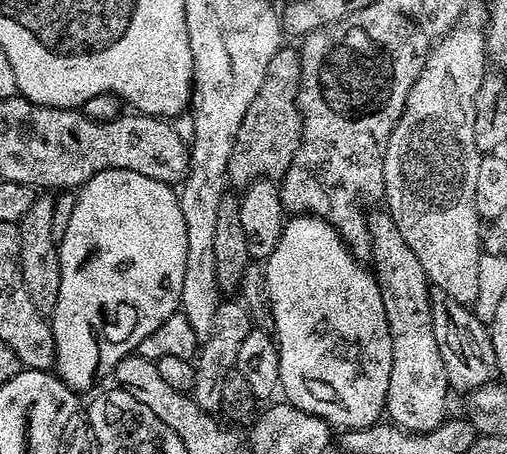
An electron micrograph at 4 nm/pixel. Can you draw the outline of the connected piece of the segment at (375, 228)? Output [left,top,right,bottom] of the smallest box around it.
[368,211,452,432]

